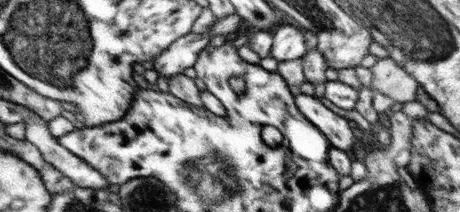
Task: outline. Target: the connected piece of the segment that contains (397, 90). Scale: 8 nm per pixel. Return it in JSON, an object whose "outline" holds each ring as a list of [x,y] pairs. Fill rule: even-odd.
{"outline":[[[389,57],[377,58],[369,69],[372,75],[370,86],[376,92],[392,98],[394,102],[410,102],[415,99],[418,83],[404,69],[396,65]]]}

